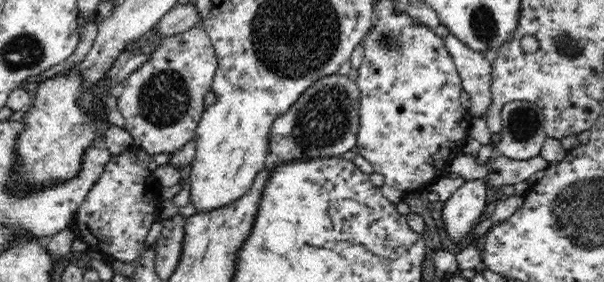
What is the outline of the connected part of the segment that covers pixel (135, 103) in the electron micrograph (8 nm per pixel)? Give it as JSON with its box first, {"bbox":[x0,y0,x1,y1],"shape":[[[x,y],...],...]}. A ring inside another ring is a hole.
{"bbox":[117,26,218,155],"shape":[[[203,26],[163,37],[151,59],[132,72],[117,96],[119,111],[133,143],[150,155],[174,153],[196,137],[198,121],[207,109],[204,96],[212,90],[218,57]]]}

